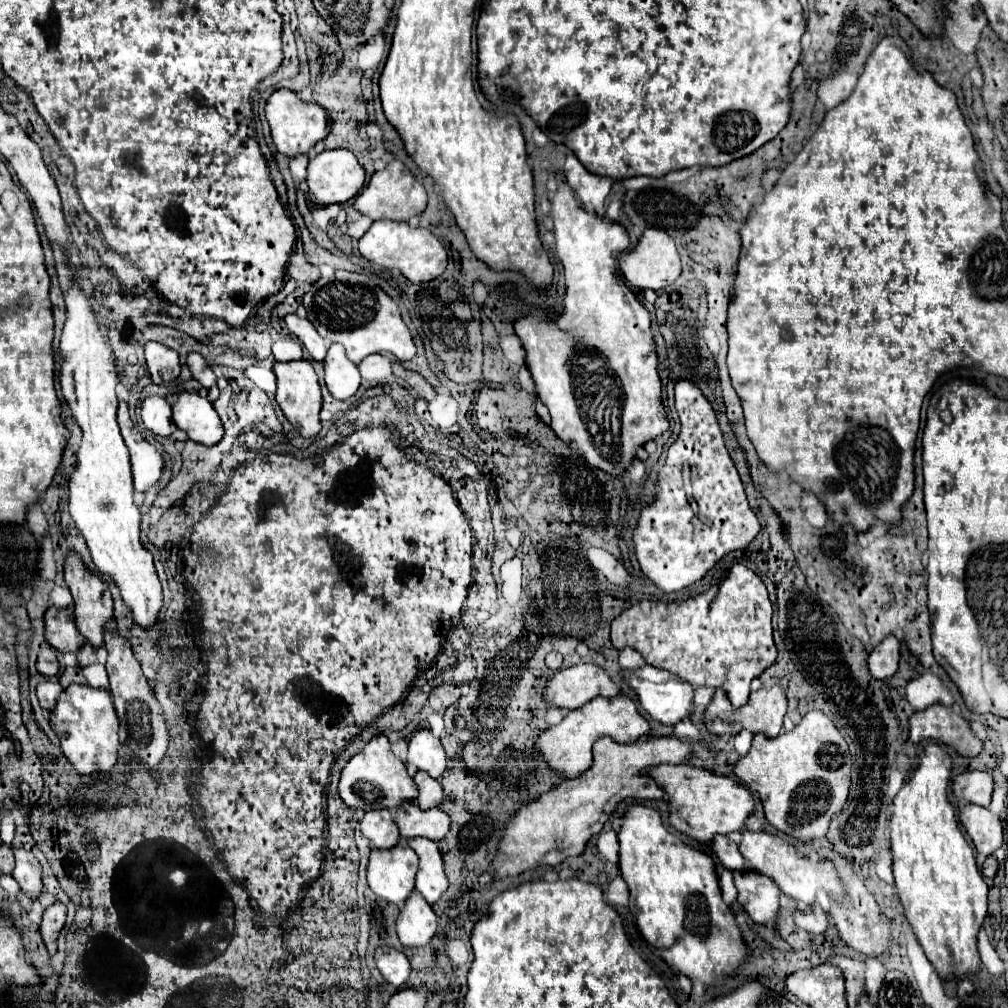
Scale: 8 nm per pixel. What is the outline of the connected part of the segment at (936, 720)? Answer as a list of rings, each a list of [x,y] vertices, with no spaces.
[[[933,704],[909,718],[909,740],[913,744],[937,742],[951,746],[957,754],[973,758],[981,752],[983,742],[975,736],[969,724],[949,706]]]

